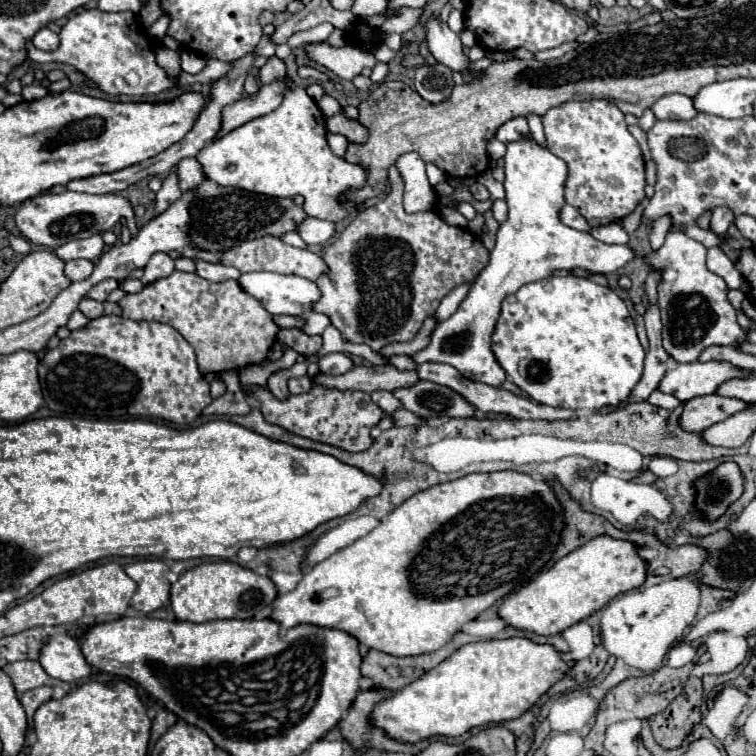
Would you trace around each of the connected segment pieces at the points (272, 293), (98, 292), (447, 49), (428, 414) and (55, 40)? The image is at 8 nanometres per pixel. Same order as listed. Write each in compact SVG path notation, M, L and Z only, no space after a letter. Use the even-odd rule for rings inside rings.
M275 272L241 274L239 284L247 294L257 298L269 314L303 316L321 296L315 282Z
M103 280L103 282L99 282L97 286L93 286L93 290L87 294L87 298L93 298L93 300L99 300L99 302L105 302L105 296L111 292L111 290L115 290L119 286L119 282L117 280Z
M439 20L427 22L427 44L431 54L445 66L449 66L455 72L467 72L471 66L471 60L463 54L463 45L459 34L451 32L447 24L441 24Z
M419 380L413 386L393 390L393 396L403 404L403 408L413 414L429 420L429 418L469 418L475 414L475 408L465 402L455 390Z
M41 28L35 36L33 36L33 44L39 50L57 50L59 46L59 36L55 32L51 32L49 28Z

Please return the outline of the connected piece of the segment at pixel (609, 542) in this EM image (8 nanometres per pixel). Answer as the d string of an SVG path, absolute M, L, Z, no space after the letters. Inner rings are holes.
M597 536L563 556L553 568L503 598L499 616L513 628L551 636L585 620L615 596L639 588L647 578L647 562L639 556L639 546L629 540Z

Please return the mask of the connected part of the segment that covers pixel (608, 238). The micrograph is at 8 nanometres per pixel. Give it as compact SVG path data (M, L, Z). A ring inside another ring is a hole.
M607 224L607 226L597 226L589 230L589 234L605 244L627 244L629 234L619 226L619 224Z

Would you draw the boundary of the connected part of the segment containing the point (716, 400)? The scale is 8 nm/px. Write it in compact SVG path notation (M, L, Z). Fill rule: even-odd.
M717 394L697 396L685 402L685 410L679 418L679 426L687 432L701 432L731 414L743 410L747 404L737 398L721 398Z

